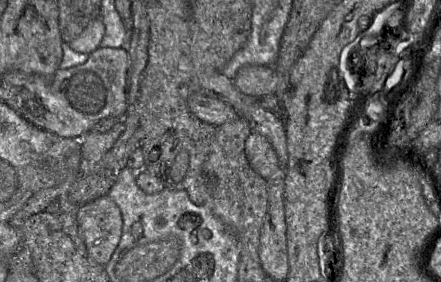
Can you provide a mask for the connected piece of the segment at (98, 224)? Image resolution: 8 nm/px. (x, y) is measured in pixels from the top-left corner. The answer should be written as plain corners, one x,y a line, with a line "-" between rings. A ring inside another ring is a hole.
107,195
78,208
79,234
89,257
105,266
117,248
123,220
118,205

